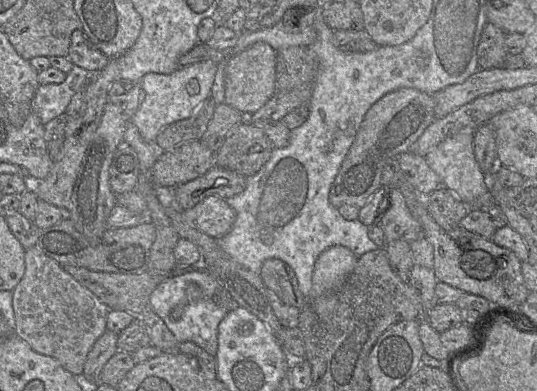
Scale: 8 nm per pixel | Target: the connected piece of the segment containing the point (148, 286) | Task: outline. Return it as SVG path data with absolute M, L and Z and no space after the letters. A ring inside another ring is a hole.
M62 266L81 285L90 290L109 311L126 311L138 316L149 305L149 299L154 289L170 274L157 274L146 271L141 274L118 274L92 271L84 267Z

